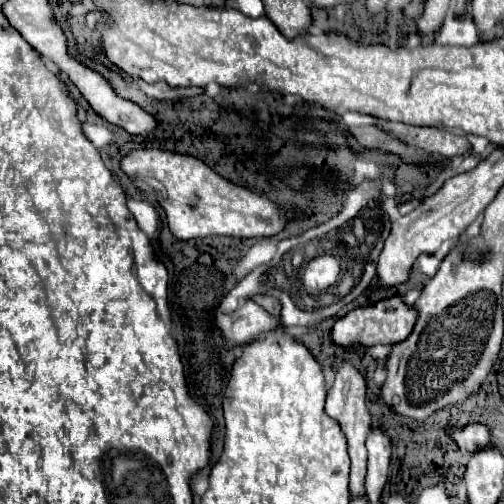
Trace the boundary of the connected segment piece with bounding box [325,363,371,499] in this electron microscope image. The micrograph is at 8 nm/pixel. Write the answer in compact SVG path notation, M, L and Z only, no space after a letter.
M343 363L343 367L337 371L335 383L329 389L325 411L331 419L335 419L347 439L349 457L351 457L351 471L349 471L349 493L351 499L365 497L365 467L367 467L367 451L365 451L365 439L371 429L371 415L365 407L365 377L349 363Z

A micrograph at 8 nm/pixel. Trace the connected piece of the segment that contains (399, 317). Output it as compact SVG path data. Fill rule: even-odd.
M397 295L389 299L381 299L377 303L357 307L349 311L345 317L337 319L331 329L331 341L339 347L375 347L375 345L395 345L407 337L413 329L413 309L405 305Z

